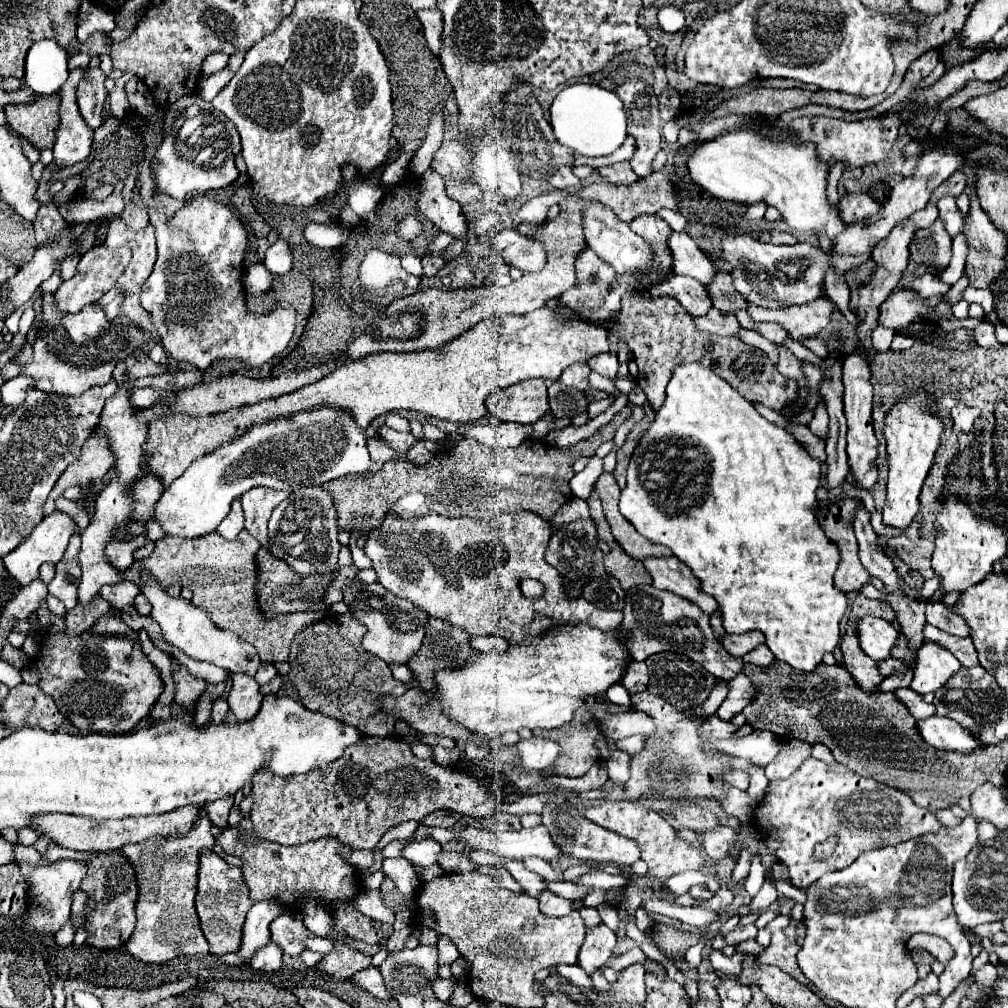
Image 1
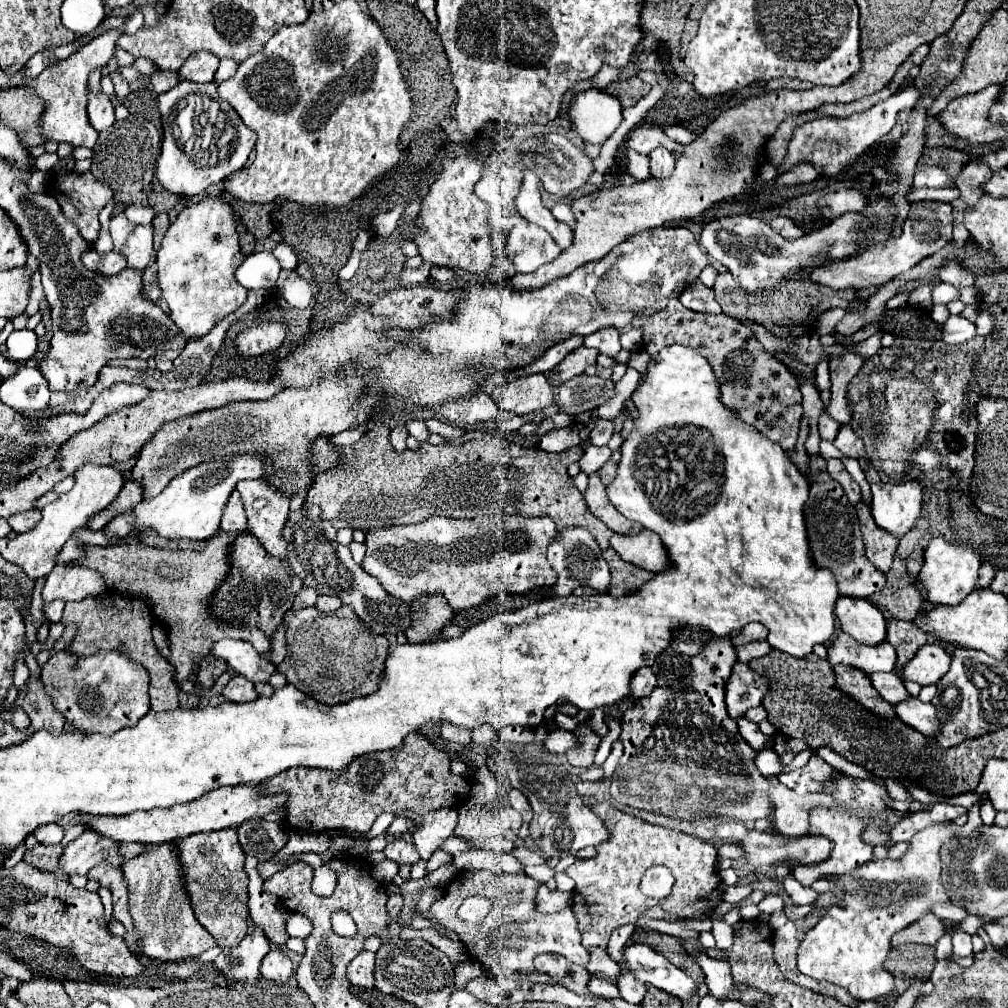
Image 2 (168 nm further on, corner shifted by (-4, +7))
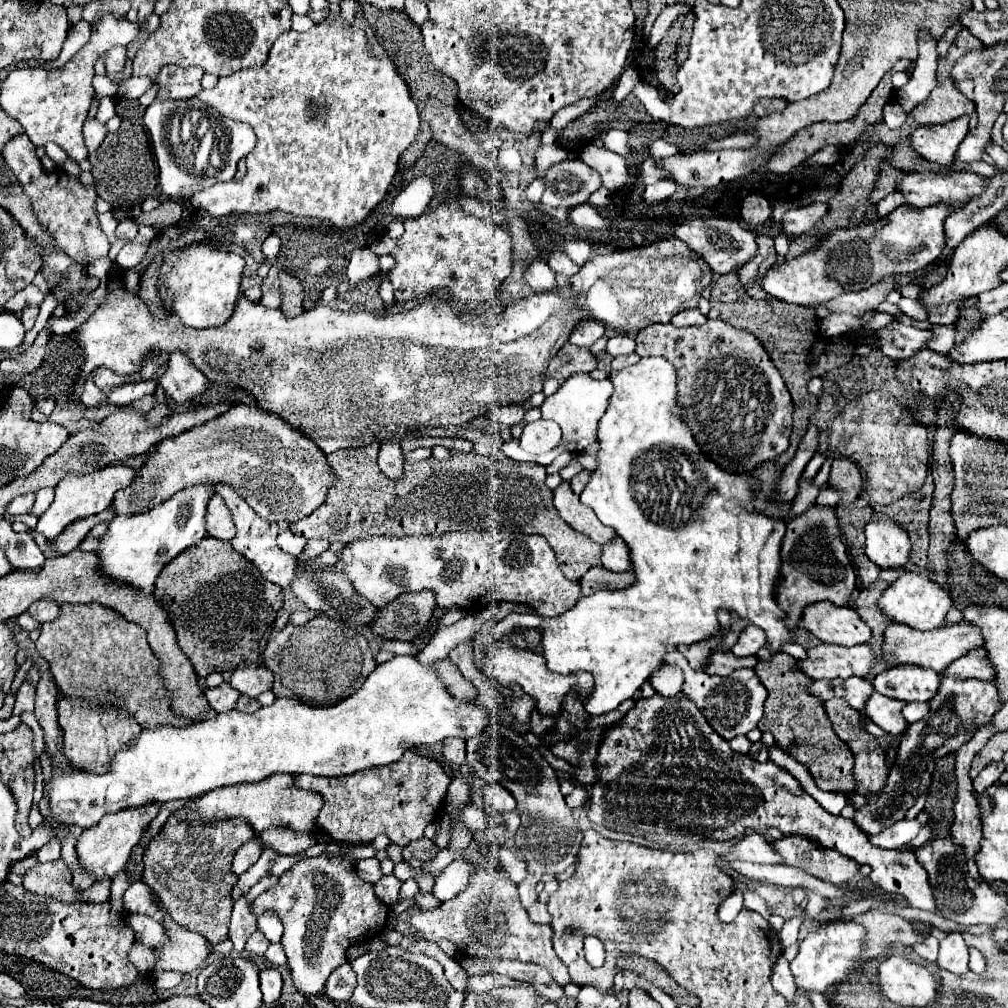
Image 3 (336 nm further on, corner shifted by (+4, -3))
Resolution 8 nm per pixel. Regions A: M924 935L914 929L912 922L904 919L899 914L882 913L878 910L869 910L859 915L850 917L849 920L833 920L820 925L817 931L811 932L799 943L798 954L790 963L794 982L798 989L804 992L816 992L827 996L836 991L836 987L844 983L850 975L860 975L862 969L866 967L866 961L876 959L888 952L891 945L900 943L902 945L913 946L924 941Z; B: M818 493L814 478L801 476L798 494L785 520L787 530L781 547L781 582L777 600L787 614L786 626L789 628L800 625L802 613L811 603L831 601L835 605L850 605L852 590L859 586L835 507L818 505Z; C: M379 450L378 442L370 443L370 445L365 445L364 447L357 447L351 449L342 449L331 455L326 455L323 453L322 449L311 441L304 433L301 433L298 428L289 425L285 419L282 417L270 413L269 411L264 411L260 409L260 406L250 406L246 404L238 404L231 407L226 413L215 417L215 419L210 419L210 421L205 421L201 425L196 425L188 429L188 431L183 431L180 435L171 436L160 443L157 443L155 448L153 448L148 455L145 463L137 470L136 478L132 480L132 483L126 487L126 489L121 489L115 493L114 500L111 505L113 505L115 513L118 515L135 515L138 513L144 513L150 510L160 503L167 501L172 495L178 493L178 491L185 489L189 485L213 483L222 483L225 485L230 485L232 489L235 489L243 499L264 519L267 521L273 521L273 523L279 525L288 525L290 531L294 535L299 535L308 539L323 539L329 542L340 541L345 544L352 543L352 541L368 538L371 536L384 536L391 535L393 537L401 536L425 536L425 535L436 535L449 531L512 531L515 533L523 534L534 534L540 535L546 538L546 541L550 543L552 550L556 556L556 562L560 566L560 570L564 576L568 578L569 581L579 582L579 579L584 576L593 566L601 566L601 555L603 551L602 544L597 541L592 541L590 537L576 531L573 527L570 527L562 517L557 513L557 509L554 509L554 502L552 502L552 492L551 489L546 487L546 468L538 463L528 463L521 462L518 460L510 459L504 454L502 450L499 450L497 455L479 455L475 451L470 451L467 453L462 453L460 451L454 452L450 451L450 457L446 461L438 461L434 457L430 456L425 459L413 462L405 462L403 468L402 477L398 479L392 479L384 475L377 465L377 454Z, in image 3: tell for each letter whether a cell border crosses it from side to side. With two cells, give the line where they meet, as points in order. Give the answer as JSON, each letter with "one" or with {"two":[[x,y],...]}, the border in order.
{"A":{"two":[[849,920],[860,923],[865,929],[866,943],[863,956],[867,960]]},"B":{"two":[[815,502],[800,513],[786,521]]},"C":{"two":[[326,455],[325,460],[334,479],[325,498],[307,515],[287,524]]}}

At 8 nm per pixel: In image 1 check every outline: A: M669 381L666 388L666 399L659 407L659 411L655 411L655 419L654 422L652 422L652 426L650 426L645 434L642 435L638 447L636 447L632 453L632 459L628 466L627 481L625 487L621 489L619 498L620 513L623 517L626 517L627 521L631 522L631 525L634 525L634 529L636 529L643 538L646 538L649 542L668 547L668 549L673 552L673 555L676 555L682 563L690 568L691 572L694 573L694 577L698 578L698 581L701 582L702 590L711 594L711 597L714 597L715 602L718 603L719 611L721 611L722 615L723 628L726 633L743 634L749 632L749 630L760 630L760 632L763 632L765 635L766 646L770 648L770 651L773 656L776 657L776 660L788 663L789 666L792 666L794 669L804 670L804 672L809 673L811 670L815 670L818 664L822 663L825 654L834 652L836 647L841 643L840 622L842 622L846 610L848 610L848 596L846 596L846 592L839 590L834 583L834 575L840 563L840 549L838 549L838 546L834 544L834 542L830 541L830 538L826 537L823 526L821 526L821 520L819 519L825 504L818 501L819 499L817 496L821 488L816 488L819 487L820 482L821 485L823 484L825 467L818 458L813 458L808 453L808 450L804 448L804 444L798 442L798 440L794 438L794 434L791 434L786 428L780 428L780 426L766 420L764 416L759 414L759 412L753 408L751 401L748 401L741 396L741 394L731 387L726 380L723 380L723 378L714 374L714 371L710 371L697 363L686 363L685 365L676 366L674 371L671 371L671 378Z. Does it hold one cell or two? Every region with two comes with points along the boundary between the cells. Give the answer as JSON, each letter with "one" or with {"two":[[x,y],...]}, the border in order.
{"A":"one"}

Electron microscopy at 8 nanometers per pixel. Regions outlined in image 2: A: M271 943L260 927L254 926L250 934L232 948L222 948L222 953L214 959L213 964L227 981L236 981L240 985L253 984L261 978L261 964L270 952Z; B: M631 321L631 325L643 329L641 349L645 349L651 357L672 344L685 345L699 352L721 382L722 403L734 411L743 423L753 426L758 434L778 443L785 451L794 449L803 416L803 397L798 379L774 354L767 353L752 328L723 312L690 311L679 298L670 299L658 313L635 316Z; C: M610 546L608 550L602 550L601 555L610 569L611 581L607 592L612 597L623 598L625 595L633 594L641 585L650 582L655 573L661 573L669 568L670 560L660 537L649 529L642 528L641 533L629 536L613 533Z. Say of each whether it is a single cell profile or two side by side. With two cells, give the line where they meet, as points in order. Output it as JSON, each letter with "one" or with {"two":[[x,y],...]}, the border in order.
{"A":"one","B":"one","C":{"two":[[611,548],[624,560],[635,566],[650,570],[654,574]]}}

